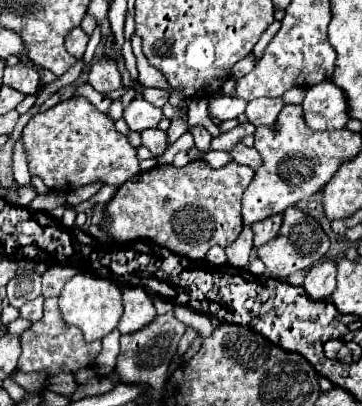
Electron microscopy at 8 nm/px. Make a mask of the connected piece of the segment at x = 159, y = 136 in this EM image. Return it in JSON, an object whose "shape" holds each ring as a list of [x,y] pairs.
{"shape":[[[146,129],[140,133],[142,135],[142,145],[148,147],[156,157],[160,157],[166,149],[166,133],[160,129]]]}

